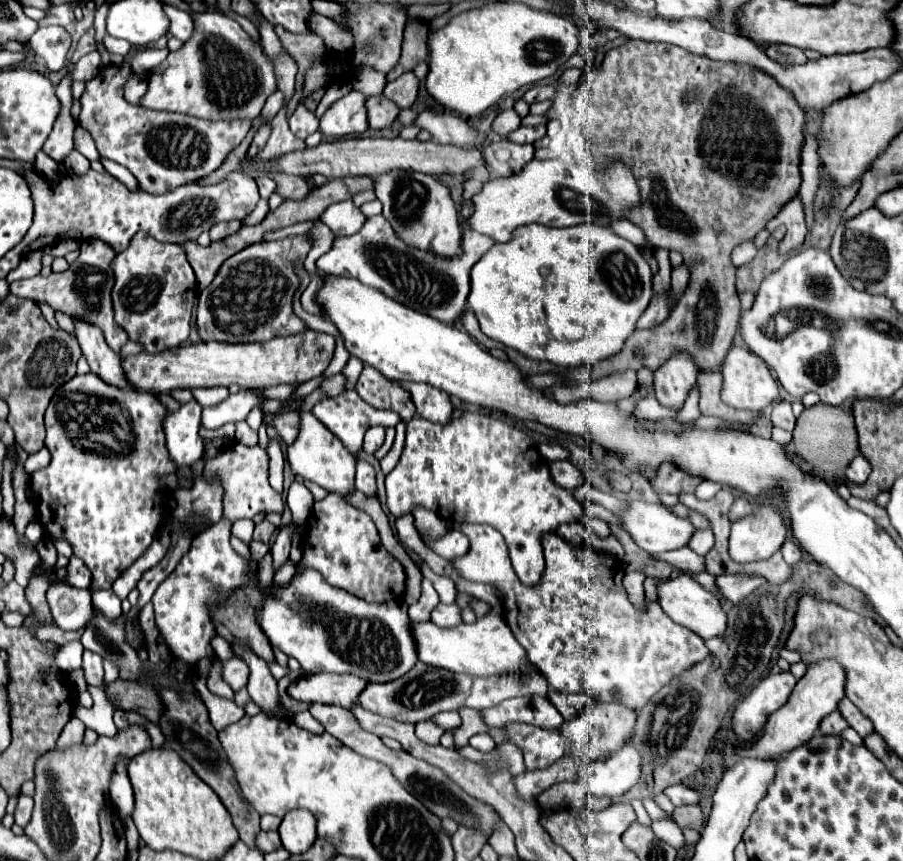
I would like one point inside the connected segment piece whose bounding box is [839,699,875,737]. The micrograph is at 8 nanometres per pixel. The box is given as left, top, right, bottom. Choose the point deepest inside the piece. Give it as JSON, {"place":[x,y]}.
{"place":[853,716]}

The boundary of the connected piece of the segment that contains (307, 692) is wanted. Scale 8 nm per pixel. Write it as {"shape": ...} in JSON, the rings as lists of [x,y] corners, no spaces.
{"shape":[[[317,673],[303,675],[287,687],[289,697],[305,703],[323,703],[323,705],[339,705],[351,707],[357,703],[359,691],[367,685],[365,679],[355,675],[337,675],[337,673]]]}

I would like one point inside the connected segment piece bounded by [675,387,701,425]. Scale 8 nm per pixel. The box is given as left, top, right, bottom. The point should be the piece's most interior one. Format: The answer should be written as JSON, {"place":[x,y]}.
{"place":[689,413]}

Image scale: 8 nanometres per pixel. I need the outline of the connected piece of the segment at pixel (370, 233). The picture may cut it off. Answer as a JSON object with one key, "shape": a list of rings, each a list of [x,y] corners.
{"shape":[[[467,201],[461,209],[463,237],[461,253],[457,257],[439,257],[433,251],[421,251],[403,243],[403,239],[395,235],[391,223],[383,215],[375,215],[369,217],[355,235],[337,237],[331,251],[317,259],[317,269],[331,271],[333,275],[351,275],[371,287],[379,287],[379,291],[383,291],[387,297],[403,303],[413,311],[431,315],[433,319],[439,319],[447,325],[455,323],[465,313],[465,303],[471,289],[471,267],[495,245],[491,237],[471,229],[467,223],[471,211],[473,207]]]}

